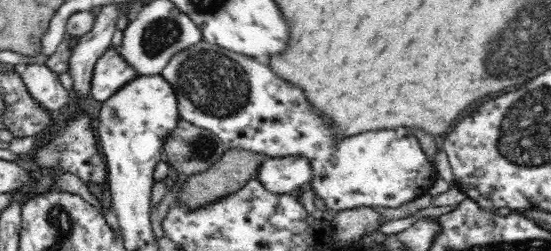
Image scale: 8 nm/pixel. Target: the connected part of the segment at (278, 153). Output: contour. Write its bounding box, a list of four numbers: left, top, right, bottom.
[160,39,438,214]

